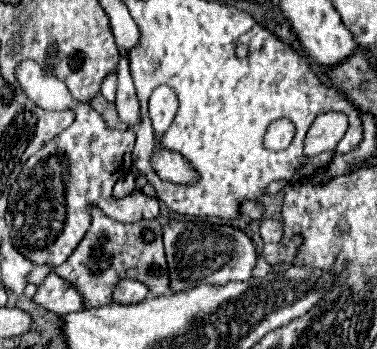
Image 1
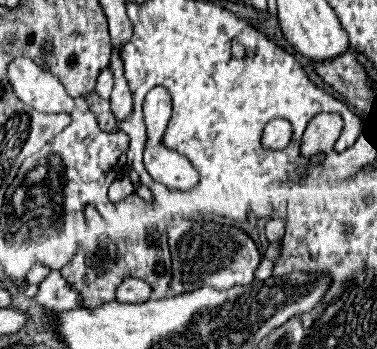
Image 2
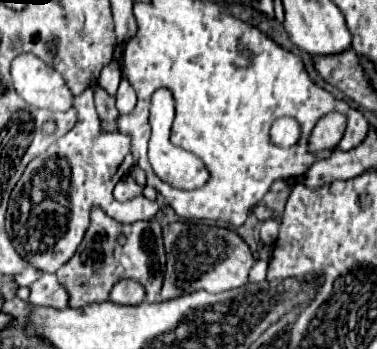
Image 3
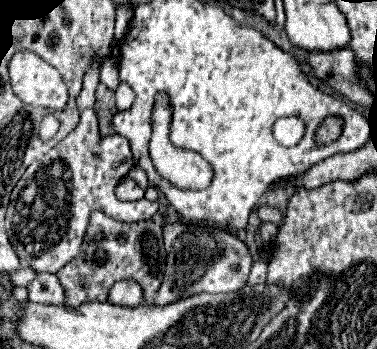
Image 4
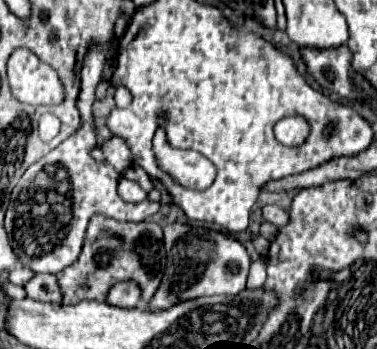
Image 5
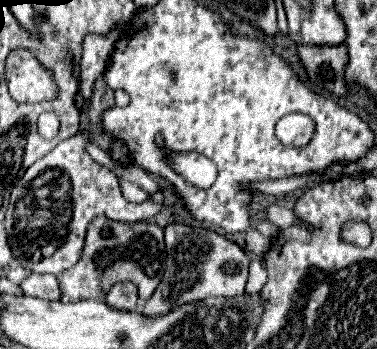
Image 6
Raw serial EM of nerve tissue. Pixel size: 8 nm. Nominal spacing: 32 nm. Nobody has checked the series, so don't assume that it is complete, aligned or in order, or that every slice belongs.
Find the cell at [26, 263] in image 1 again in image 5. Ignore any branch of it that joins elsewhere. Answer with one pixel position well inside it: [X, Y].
[4, 258]

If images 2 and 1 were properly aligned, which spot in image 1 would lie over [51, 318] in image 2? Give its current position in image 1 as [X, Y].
[46, 319]

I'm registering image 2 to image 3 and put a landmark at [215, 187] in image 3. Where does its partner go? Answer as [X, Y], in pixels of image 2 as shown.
[211, 191]

